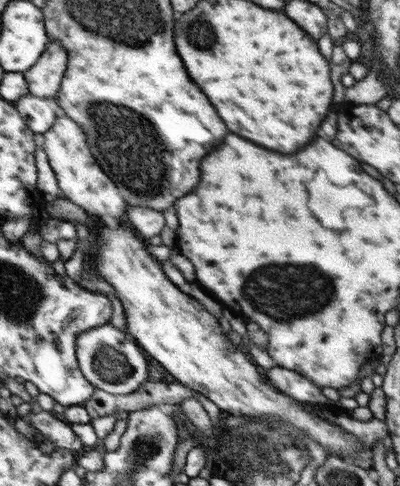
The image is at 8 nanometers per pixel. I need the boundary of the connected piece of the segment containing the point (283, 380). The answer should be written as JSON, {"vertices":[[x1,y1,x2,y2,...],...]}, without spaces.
{"vertices":[[270,368,268,370,268,383,280,386,280,392,296,398,298,402,312,402,312,404,324,404,324,408,332,406,330,400,322,394,321,388,316,388,304,375,296,374,285,368]]}

